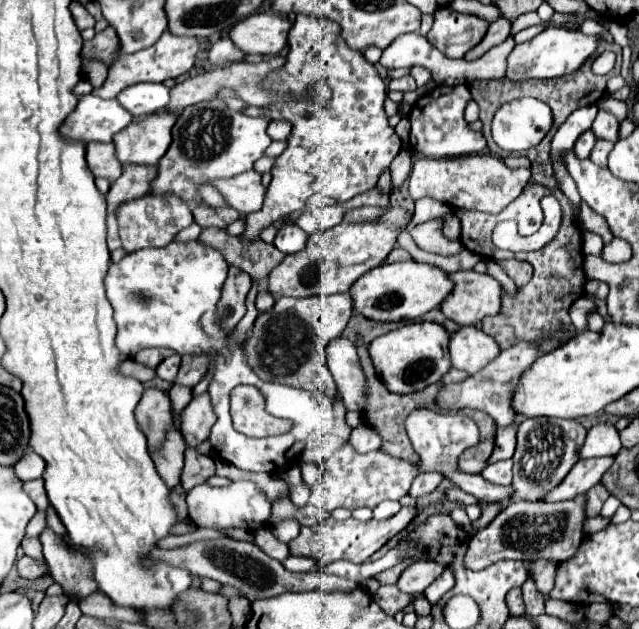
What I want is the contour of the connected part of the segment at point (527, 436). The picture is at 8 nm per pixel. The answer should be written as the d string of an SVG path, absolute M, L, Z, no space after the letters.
M523 418L517 428L517 448L513 456L513 500L537 502L543 492L549 492L567 476L573 464L579 460L577 452L583 446L587 430L577 420L551 420L551 418Z

